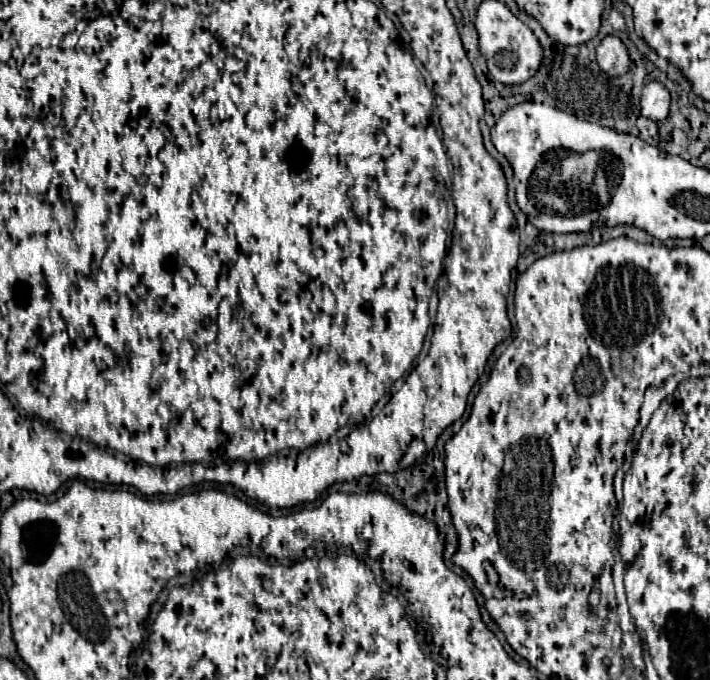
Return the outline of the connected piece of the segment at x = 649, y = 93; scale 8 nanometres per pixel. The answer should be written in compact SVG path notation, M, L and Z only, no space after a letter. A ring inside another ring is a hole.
M649 81L641 95L641 115L661 121L669 115L669 105L671 105L669 89L659 81Z

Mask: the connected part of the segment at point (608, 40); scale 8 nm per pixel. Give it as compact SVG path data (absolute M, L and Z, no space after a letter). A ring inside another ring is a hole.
M607 35L597 47L597 63L611 77L627 73L631 59L625 43L615 35Z

